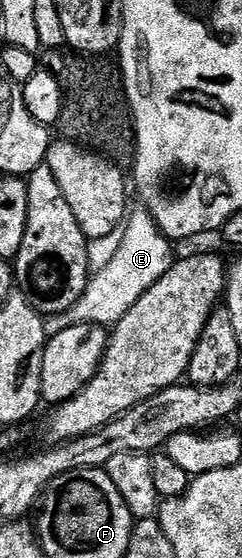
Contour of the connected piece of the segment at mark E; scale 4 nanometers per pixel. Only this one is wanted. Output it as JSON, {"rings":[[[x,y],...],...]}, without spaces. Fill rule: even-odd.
{"rings":[[[141,205],[135,206],[127,214],[123,227],[119,250],[112,257],[111,262],[100,271],[91,276],[86,285],[84,295],[66,313],[45,320],[45,333],[52,338],[68,327],[78,325],[100,325],[110,327],[118,323],[136,300],[159,281],[167,273],[174,262],[171,242],[159,231],[158,225],[151,215]]]}

